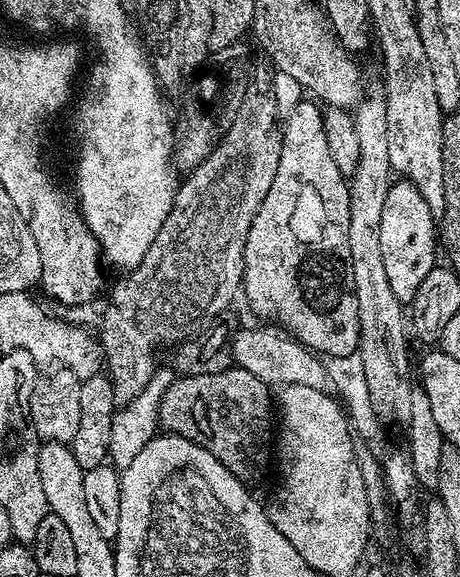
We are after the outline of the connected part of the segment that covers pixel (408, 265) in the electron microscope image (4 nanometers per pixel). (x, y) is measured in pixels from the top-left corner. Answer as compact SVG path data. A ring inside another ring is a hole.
M403 178L397 181L389 187L386 202L382 205L382 262L386 278L390 281L390 290L394 290L394 298L410 302L415 298L418 286L422 286L426 274L437 267L438 220L430 206L426 206L426 198L418 194L418 186Z

